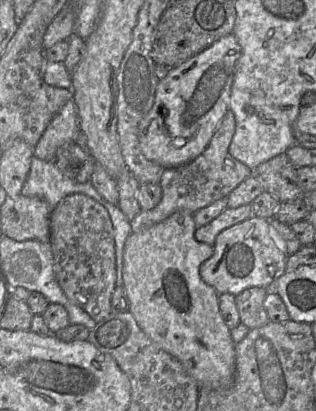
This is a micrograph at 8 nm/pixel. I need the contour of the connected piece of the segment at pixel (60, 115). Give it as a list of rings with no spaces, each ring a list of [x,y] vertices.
[[[70,99],[53,117],[34,148],[34,156],[52,161],[56,150],[67,142],[76,142],[80,135],[79,117],[73,99]]]

